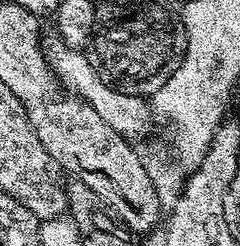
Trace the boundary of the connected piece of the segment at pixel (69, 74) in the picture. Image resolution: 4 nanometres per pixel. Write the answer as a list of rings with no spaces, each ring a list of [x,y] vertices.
[[[60,37],[54,38],[54,43],[50,47],[48,44],[47,47],[49,65],[62,88],[68,89],[78,99],[83,99],[92,105],[95,113],[99,113],[99,117],[103,117],[103,121],[107,121],[107,125],[111,125],[111,129],[115,129],[115,133],[125,136],[130,141],[136,140],[136,135],[143,134],[149,127],[150,104],[140,95],[124,95],[111,89],[101,80],[96,66],[91,62],[90,56],[86,55],[80,50],[67,46]]]

